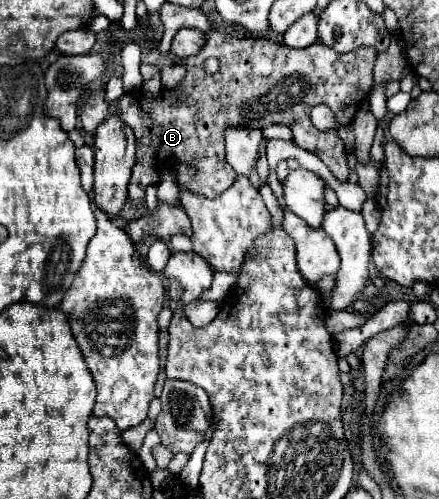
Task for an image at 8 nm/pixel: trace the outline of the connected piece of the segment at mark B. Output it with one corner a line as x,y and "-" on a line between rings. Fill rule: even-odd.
208,31
206,33
206,45
200,49
198,55
188,57
184,61
186,65
186,77
182,79
182,83
174,89
162,89
160,95
156,99
148,99
144,95
138,93
124,93
120,99
108,103
104,99
104,89
94,89
82,109
80,109
80,121
84,131
94,133
96,127
110,115
110,113
120,113
122,121
126,125
130,125
136,133
136,141
138,141
138,151
136,151
136,165
132,169
132,179
128,185
128,197
134,205
140,205
140,201
144,199
144,189
148,185
156,185
160,183
160,167
162,163
158,161
176,161
176,181
182,187
188,187
190,191
196,191
200,195
206,197
216,197
222,191
226,191
232,183
234,183
234,169
230,169
226,157
224,157
224,129
226,125
246,125
246,127
256,127
262,129
266,125
274,125
274,123
284,123
288,127
292,127
292,135
294,135
294,143
302,149
308,149
312,153
316,153
326,165
328,169
334,173
334,177
338,181
346,181
348,179
348,159
346,159
346,149
344,143
338,135
338,129
328,129
328,131
320,131
312,125
310,121
310,109
314,105
328,105
336,117
336,121
340,125
346,125
354,119
354,113
358,111
360,103
368,97
368,91
372,87
372,69
376,63
376,55
374,49
354,49
354,53
336,53
334,49
330,49
328,45
322,43
314,43
310,47
304,49
292,49
284,43
276,43
272,39
260,39
260,37
234,37
230,33
224,31
-
208,57
216,57
220,61
220,69
214,75
208,75
204,71
204,61
-
188,163
196,165
198,171
194,177
187,177

